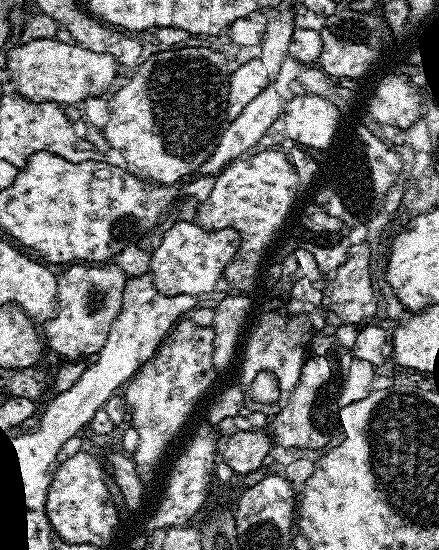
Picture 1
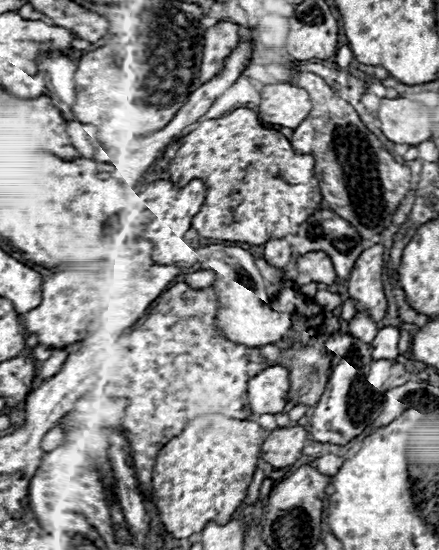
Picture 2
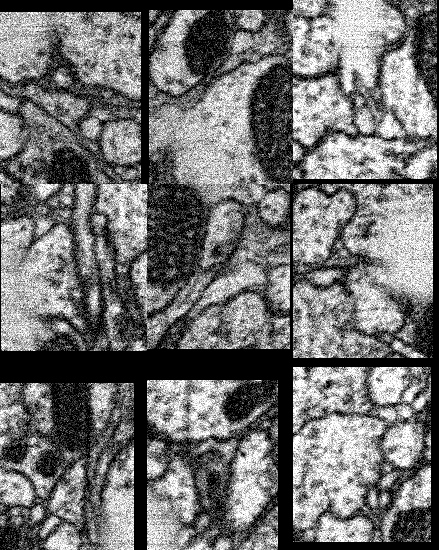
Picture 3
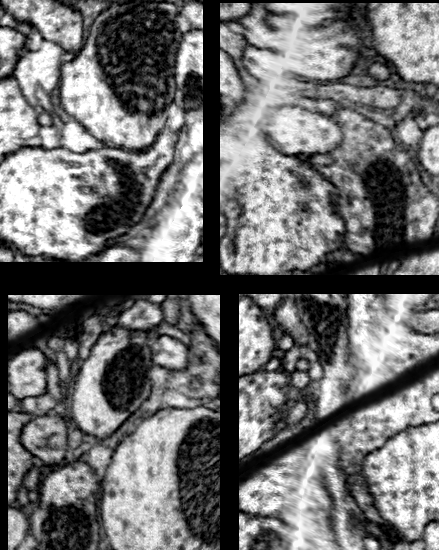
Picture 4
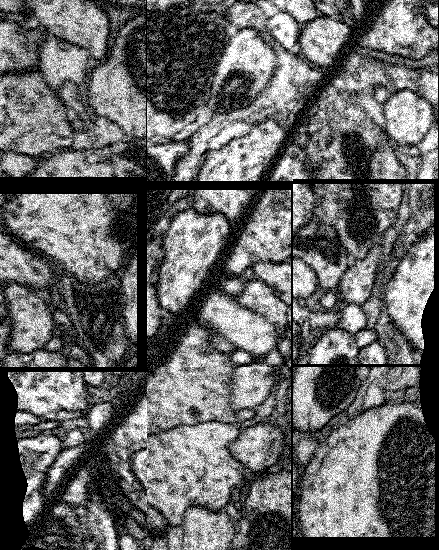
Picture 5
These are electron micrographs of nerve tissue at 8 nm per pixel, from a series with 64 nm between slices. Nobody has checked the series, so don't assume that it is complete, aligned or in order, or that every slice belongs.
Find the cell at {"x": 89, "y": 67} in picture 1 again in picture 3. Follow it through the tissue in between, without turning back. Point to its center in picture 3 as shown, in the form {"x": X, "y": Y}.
{"x": 309, "y": 47}

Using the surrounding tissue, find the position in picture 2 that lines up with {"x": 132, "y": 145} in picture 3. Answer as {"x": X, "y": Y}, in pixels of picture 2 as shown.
{"x": 412, "y": 125}

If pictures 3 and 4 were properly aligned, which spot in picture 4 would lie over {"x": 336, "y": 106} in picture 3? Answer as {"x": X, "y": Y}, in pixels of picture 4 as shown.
{"x": 20, "y": 118}

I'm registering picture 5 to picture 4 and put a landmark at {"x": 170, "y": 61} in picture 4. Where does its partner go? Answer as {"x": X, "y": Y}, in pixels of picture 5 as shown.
{"x": 209, "y": 69}

